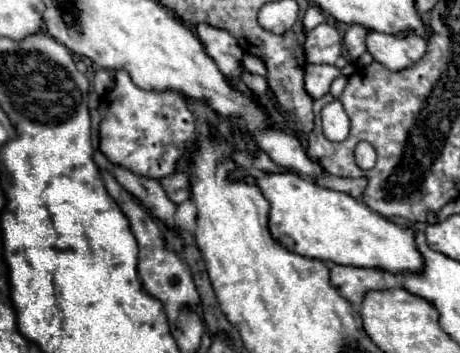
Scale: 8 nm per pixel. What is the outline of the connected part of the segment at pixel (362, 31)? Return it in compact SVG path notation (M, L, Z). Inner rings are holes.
M357 24L349 26L349 30L345 32L343 44L345 44L351 60L357 60L357 58L367 50L367 48L365 48L365 42L363 42L363 40L365 40L365 34L367 34L367 28L357 26Z

